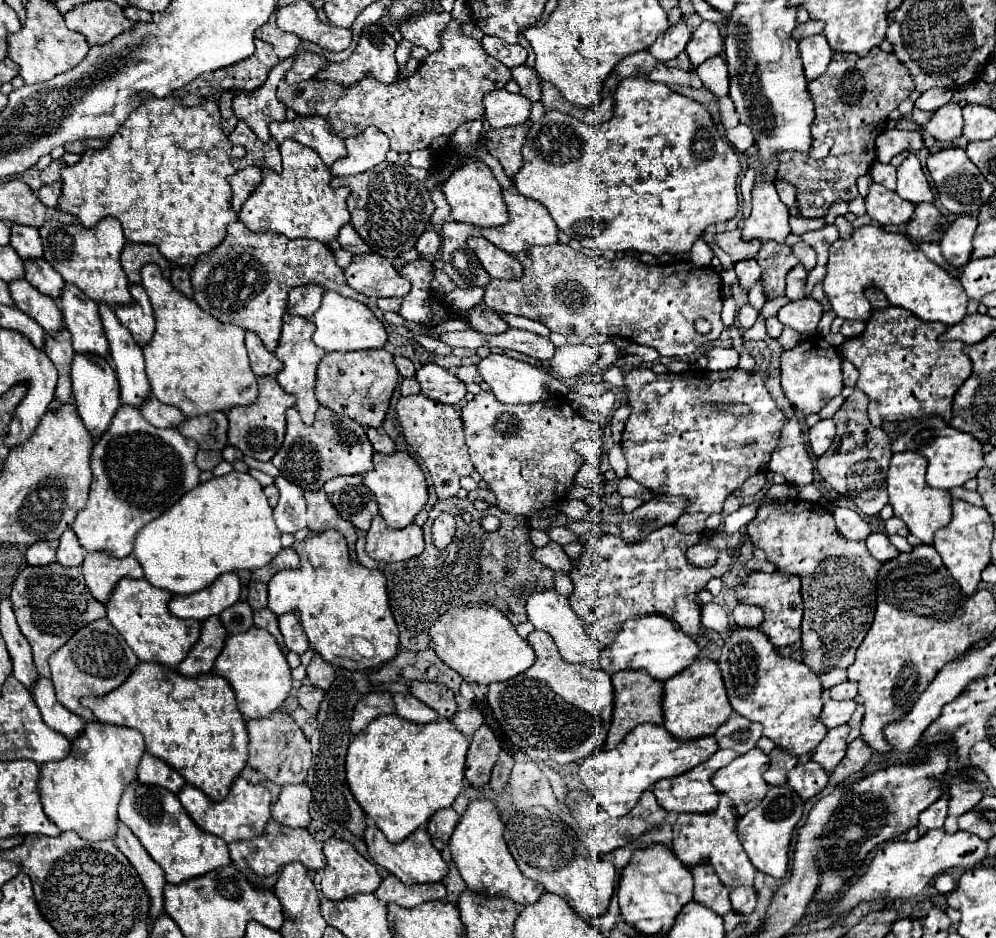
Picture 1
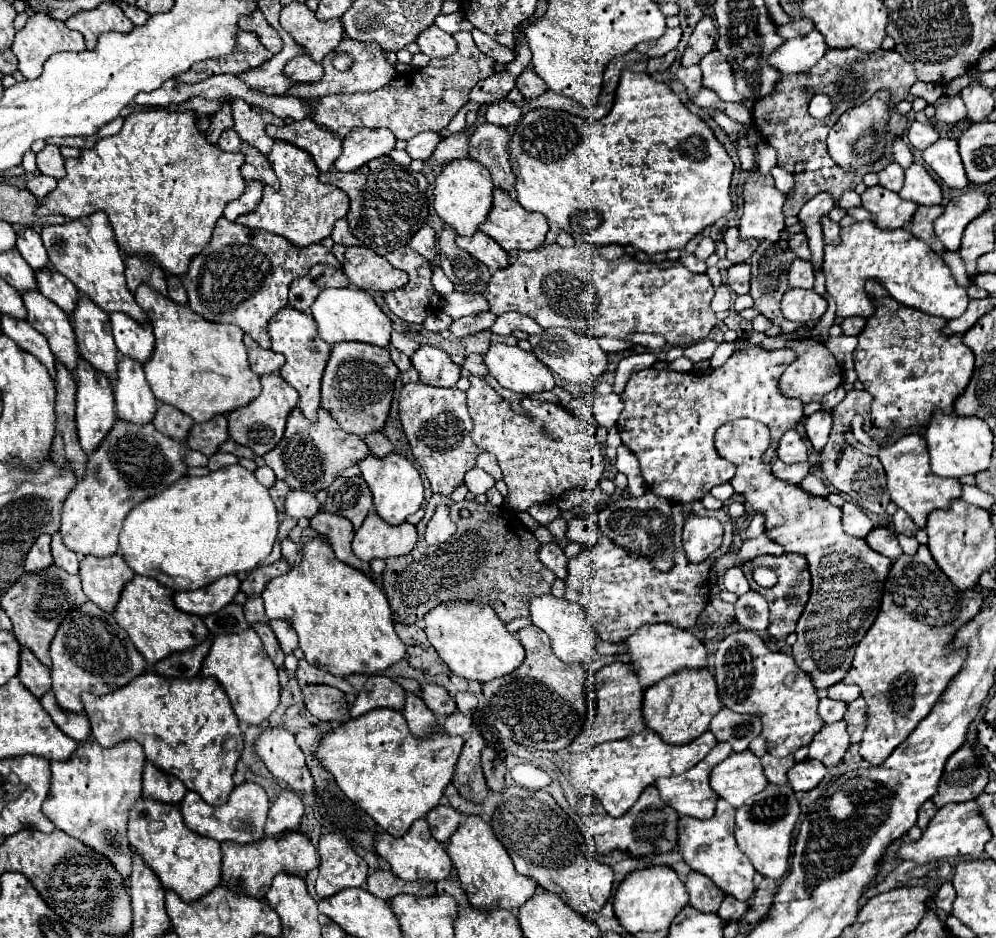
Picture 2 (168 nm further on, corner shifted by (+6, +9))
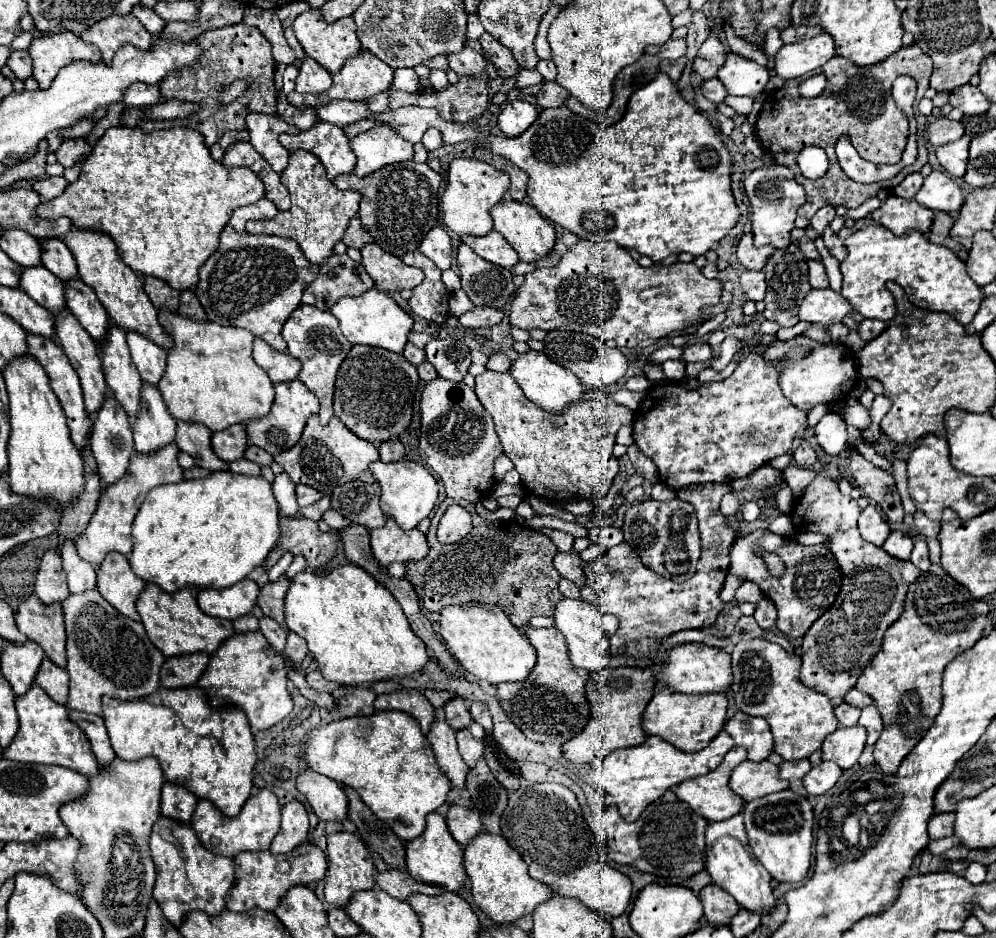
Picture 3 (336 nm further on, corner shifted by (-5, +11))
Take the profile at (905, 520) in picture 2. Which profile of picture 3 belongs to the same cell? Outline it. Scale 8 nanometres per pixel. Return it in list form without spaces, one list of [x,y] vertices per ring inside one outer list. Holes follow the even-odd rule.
[[[920,510],[914,514],[914,524],[916,524],[918,534],[922,534],[926,538],[936,538],[938,532],[940,532],[940,522],[926,518],[926,514],[920,512]]]

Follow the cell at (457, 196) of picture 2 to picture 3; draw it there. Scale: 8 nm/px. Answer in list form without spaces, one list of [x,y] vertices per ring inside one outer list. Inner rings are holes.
[[[458,158],[450,162],[448,168],[448,184],[442,194],[442,222],[446,228],[456,232],[458,236],[472,234],[472,236],[484,236],[492,230],[492,218],[490,208],[502,200],[502,196],[508,190],[508,174],[502,170],[496,170],[494,166],[486,162],[478,162],[474,158]]]

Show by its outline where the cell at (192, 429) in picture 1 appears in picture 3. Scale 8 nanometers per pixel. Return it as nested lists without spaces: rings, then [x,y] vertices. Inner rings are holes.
[[[234,424],[224,432],[212,434],[212,448],[216,456],[226,462],[242,460],[246,446],[248,446],[248,434],[246,434],[246,428],[240,424]]]

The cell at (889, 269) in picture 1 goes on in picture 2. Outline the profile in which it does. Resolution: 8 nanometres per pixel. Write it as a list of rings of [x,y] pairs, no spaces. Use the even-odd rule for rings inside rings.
[[[855,222],[843,228],[841,244],[825,246],[823,274],[827,280],[827,292],[837,302],[837,316],[841,318],[869,318],[875,312],[875,306],[863,290],[865,282],[871,278],[881,282],[891,294],[891,298],[895,298],[899,304],[905,304],[931,316],[941,316],[945,320],[959,318],[969,304],[967,290],[955,282],[951,270],[941,260],[941,256],[919,238],[913,238],[913,234],[903,228],[883,230],[873,222]]]

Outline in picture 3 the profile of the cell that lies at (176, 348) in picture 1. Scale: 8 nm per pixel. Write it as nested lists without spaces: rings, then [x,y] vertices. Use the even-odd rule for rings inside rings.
[[[160,310],[160,324],[172,336],[174,346],[168,352],[168,366],[158,384],[162,400],[172,418],[182,422],[196,422],[208,426],[212,432],[230,428],[232,424],[242,424],[252,418],[262,418],[270,412],[274,402],[274,388],[268,374],[252,360],[254,334],[244,328],[220,326],[216,322],[196,322],[182,318],[178,314]]]

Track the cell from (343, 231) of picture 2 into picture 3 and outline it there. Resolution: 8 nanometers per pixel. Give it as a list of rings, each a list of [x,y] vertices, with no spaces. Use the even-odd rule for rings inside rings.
[[[352,218],[350,224],[348,224],[348,228],[346,228],[346,234],[344,234],[342,242],[344,242],[348,248],[358,248],[358,250],[360,250],[364,244],[372,242],[372,236],[362,228],[362,224],[360,224],[358,218]]]

